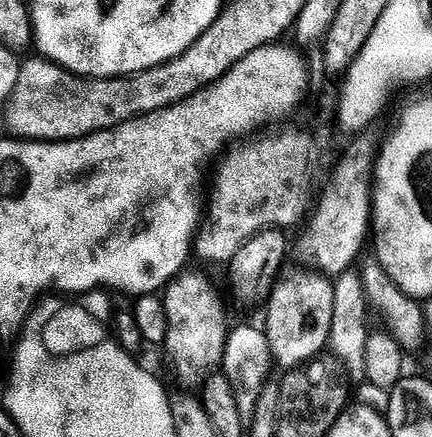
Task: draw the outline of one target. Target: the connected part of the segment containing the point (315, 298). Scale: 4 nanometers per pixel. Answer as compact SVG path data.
M287 269L279 278L275 281L275 285L273 290L270 292L270 298L266 303L266 310L268 310L268 314L266 316L266 324L264 323L264 331L266 334L266 340L269 342L269 348L271 357L276 364L280 364L284 370L289 370L291 368L301 367L307 361L315 358L319 355L329 343L330 332L332 330L332 322L333 322L333 310L335 309L335 283L321 271L315 270L290 270Z

